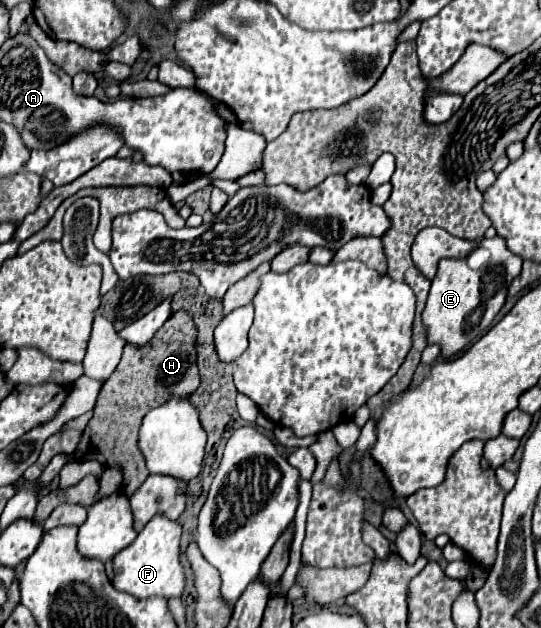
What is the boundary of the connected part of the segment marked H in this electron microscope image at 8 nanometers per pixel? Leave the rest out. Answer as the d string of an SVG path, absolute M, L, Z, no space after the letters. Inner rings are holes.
M178 310L164 322L164 326L154 334L154 338L148 344L126 344L120 364L100 390L100 396L94 406L94 416L82 434L74 458L94 458L100 460L104 466L122 466L122 490L126 496L132 496L150 474L144 466L144 456L140 456L140 450L136 448L136 438L144 414L164 404L172 394L190 396L198 388L198 384L200 374L196 366L196 326L192 324L192 314L188 314L186 310ZM138 378L144 378L146 382L138 386Z

